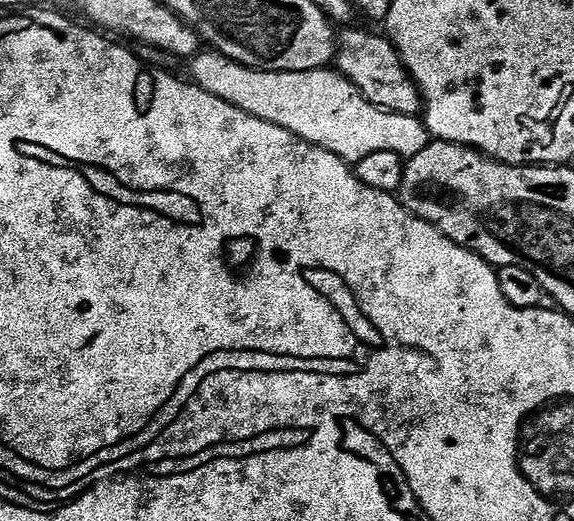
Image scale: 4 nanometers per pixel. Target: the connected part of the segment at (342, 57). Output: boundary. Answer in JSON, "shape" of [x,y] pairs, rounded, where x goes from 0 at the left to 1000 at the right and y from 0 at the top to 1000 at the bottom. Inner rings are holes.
{"shape":[[[622,48],[596,60],[601,61],[596,67],[592,61],[587,75],[584,107],[584,129],[591,142],[611,155],[611,163],[618,163],[618,171],[625,171],[625,179],[632,179],[632,186],[639,186],[639,194],[655,205],[664,205],[669,213],[732,223],[737,213],[733,173],[713,146],[713,134],[700,121],[692,92],[676,73],[669,65],[655,67],[650,60],[627,60]]]}

